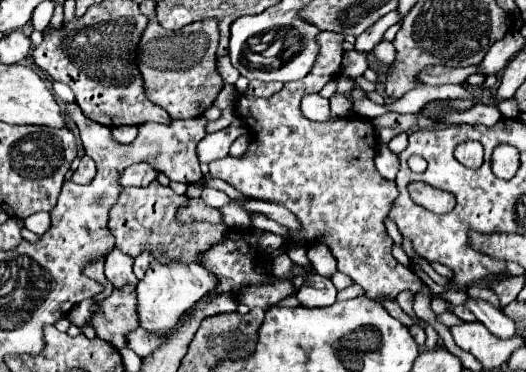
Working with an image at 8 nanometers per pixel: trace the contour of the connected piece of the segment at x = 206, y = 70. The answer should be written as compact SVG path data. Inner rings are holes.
M210 19L204 21L206 25L198 25L198 29L202 29L202 33L210 37L210 45L206 45L206 53L202 53L202 61L198 61L194 69L142 69L142 65L138 65L138 71L144 79L146 99L166 109L172 119L194 119L204 115L204 111L212 107L212 103L216 101L218 93L224 87L224 81L216 71L216 47L220 37L218 21L210 21Z

